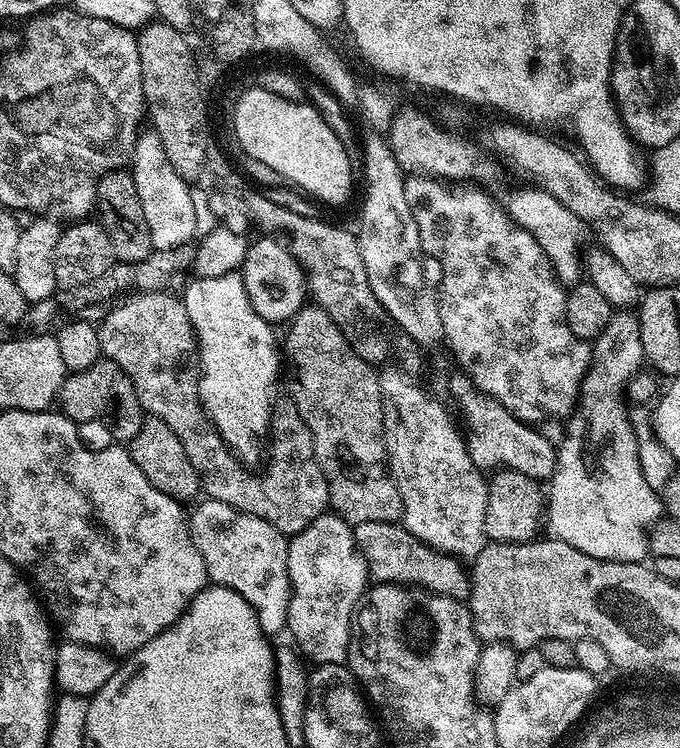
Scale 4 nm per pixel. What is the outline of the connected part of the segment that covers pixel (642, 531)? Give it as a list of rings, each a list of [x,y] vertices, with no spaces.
[[[630,310],[613,311],[610,322],[606,322],[592,344],[592,365],[588,367],[577,406],[567,417],[568,429],[564,432],[564,441],[558,444],[556,469],[546,484],[546,524],[552,527],[551,535],[582,550],[582,554],[590,554],[590,558],[641,563],[648,556],[649,531],[662,512],[657,489],[648,485],[640,465],[640,448],[636,445],[636,432],[626,403],[628,381],[641,371],[640,364],[644,363],[637,315]]]

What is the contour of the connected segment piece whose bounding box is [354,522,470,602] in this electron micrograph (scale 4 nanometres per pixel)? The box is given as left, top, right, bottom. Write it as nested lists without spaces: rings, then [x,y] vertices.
[[[362,522],[355,525],[356,543],[368,567],[369,577],[377,584],[407,584],[424,588],[439,596],[467,601],[470,572],[457,557],[434,550],[417,536],[410,534],[403,523]]]

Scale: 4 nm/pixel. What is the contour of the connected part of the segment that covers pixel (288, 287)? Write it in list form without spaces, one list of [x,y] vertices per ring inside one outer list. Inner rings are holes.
[[[264,234],[261,237],[261,240],[251,241],[249,250],[244,256],[242,265],[244,285],[256,313],[268,324],[279,326],[280,323],[283,325],[291,321],[296,311],[304,307],[306,277],[303,266],[298,263],[291,247],[283,239],[272,234]]]

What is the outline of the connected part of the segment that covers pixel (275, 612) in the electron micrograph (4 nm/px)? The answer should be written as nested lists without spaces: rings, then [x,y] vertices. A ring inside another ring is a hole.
[[[204,498],[196,506],[196,509],[191,509],[188,529],[192,532],[192,541],[198,554],[202,554],[202,562],[206,562],[209,581],[213,585],[242,594],[242,598],[246,598],[246,602],[250,602],[250,606],[256,611],[256,617],[265,636],[272,638],[275,637],[275,632],[283,633],[288,622],[288,607],[292,593],[286,566],[289,537],[270,526],[270,522],[254,518],[254,514],[240,512],[234,506],[226,506],[226,502]]]

